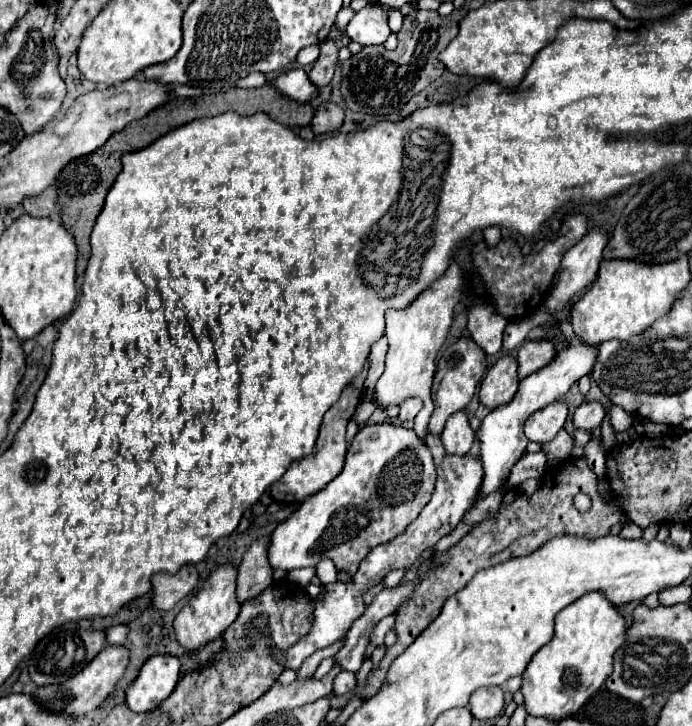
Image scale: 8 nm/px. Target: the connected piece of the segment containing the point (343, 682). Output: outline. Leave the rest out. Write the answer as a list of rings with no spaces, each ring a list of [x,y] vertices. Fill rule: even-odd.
[[[342,671],[336,675],[334,679],[334,695],[344,695],[348,691],[352,691],[356,687],[356,675],[354,673],[348,673],[348,671]]]

